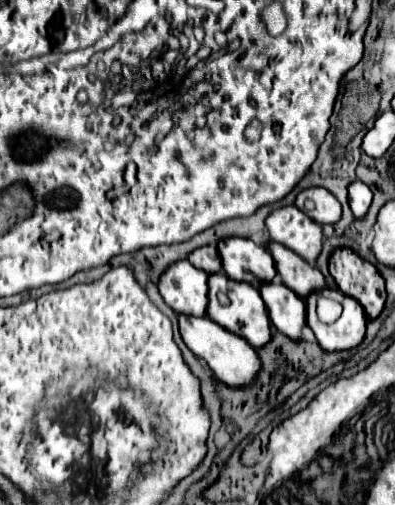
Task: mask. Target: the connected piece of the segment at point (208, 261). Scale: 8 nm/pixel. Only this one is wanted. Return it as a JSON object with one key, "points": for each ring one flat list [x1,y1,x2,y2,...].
{"points":[[201,246,201,248,193,250,193,254,189,254,187,260,193,266,197,266,199,270,205,270,207,274,221,272,221,260,219,260,219,254,217,254,215,246]]}

